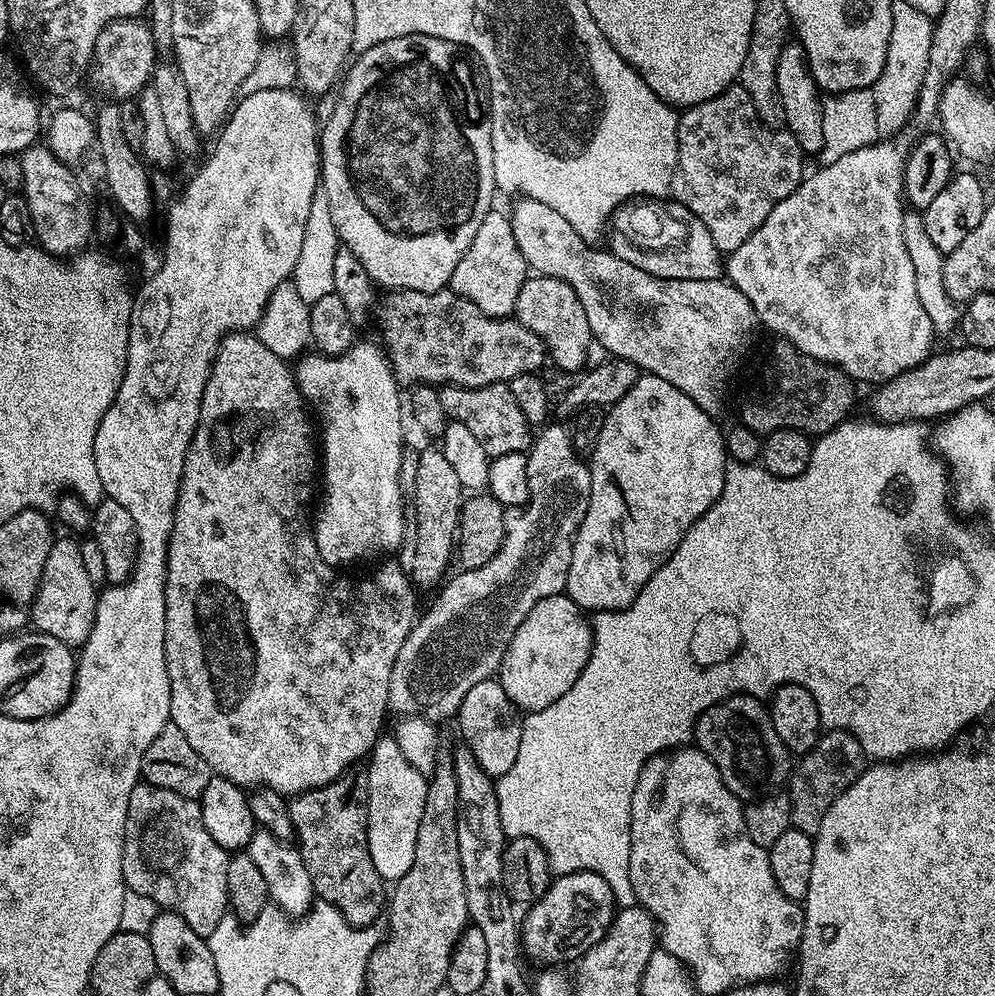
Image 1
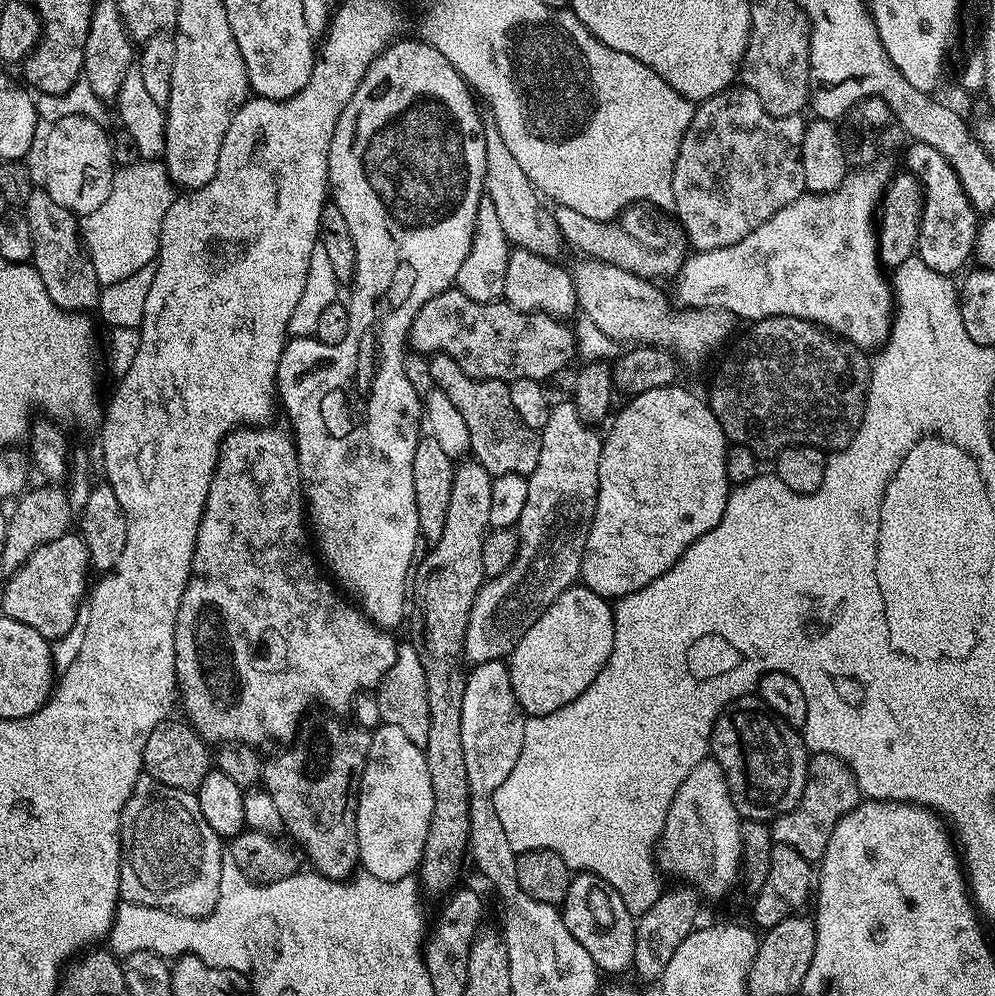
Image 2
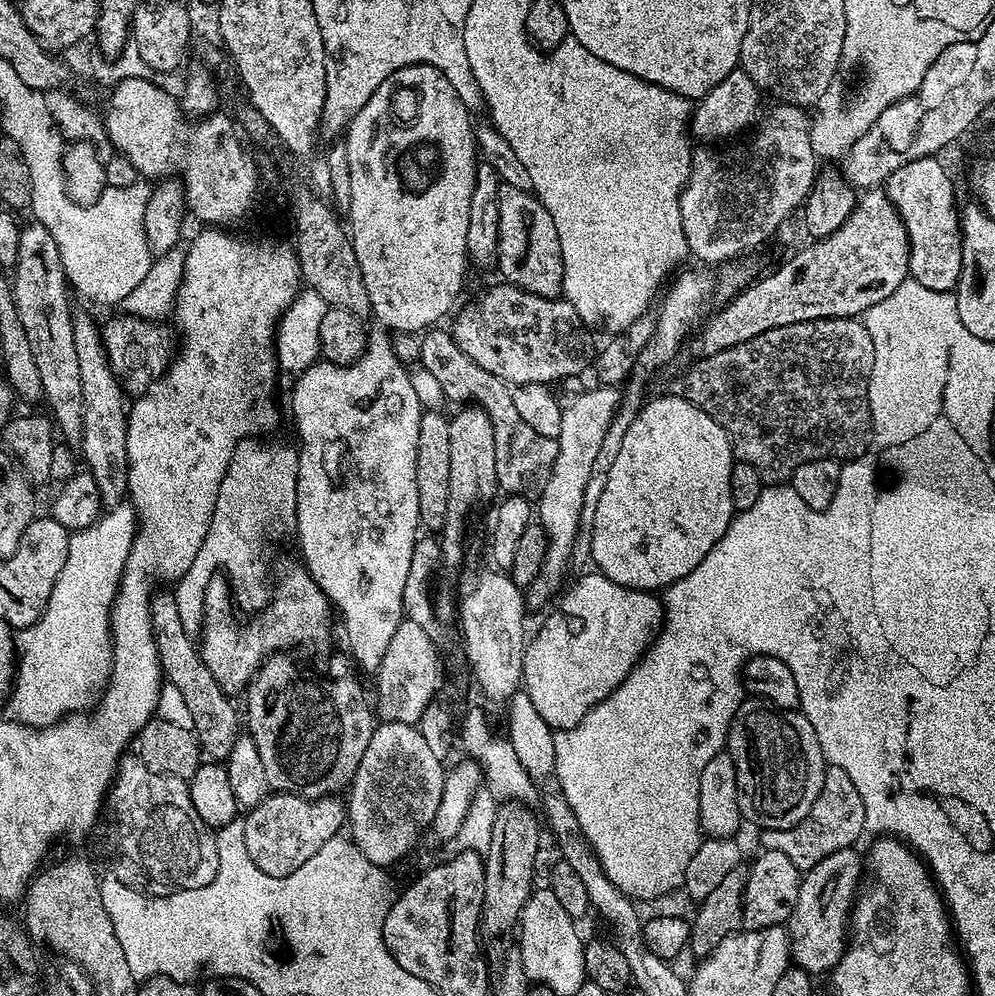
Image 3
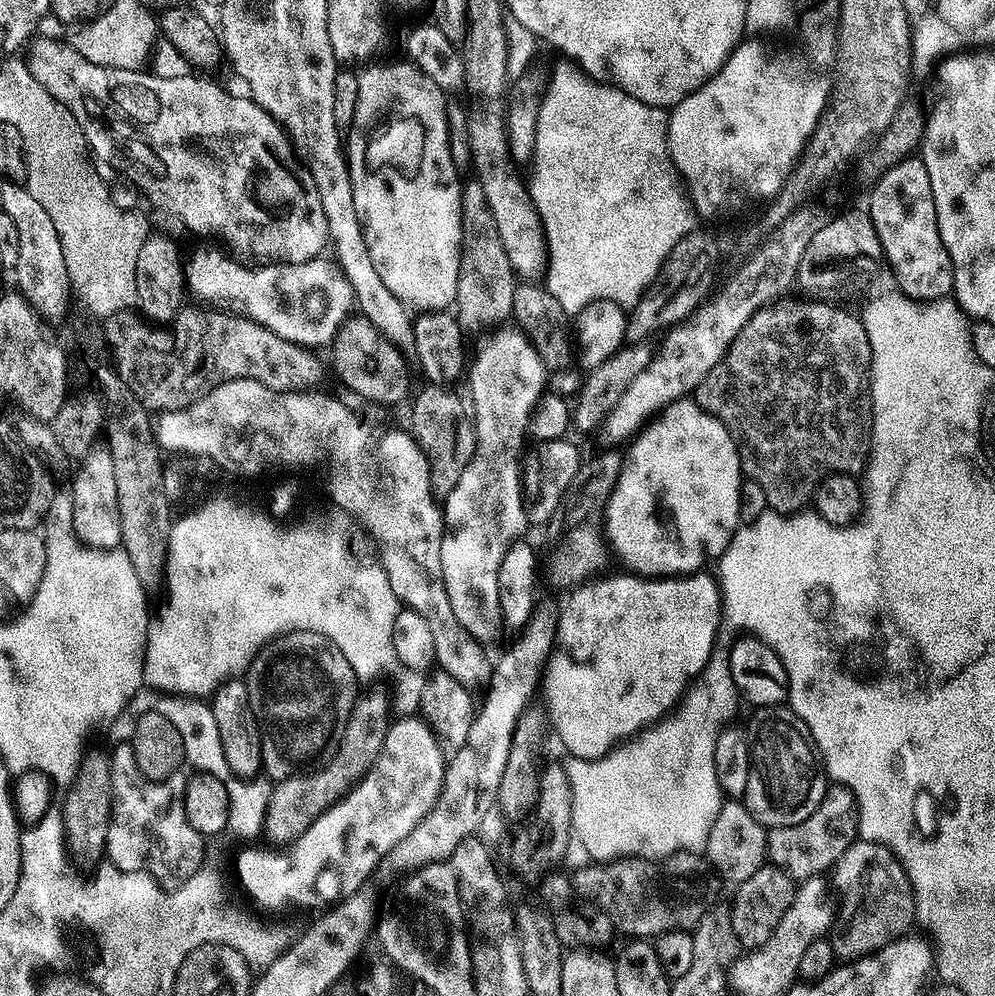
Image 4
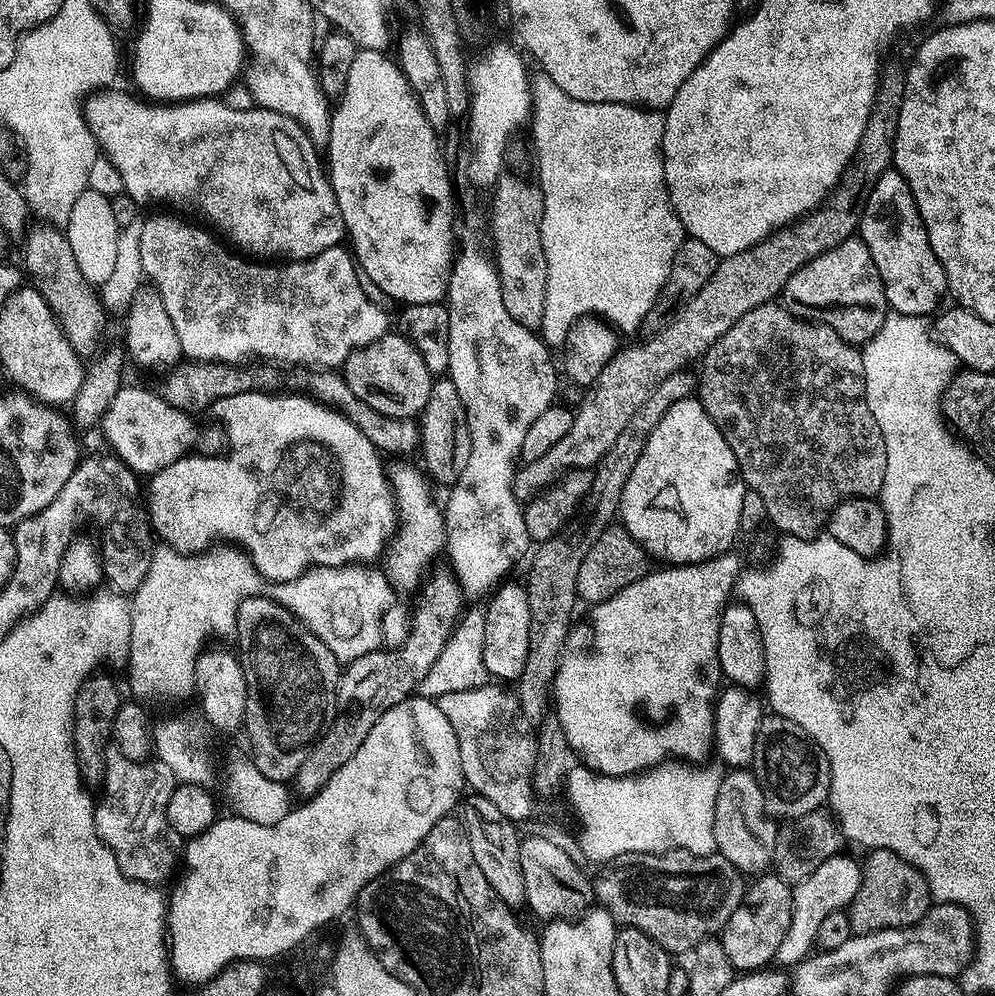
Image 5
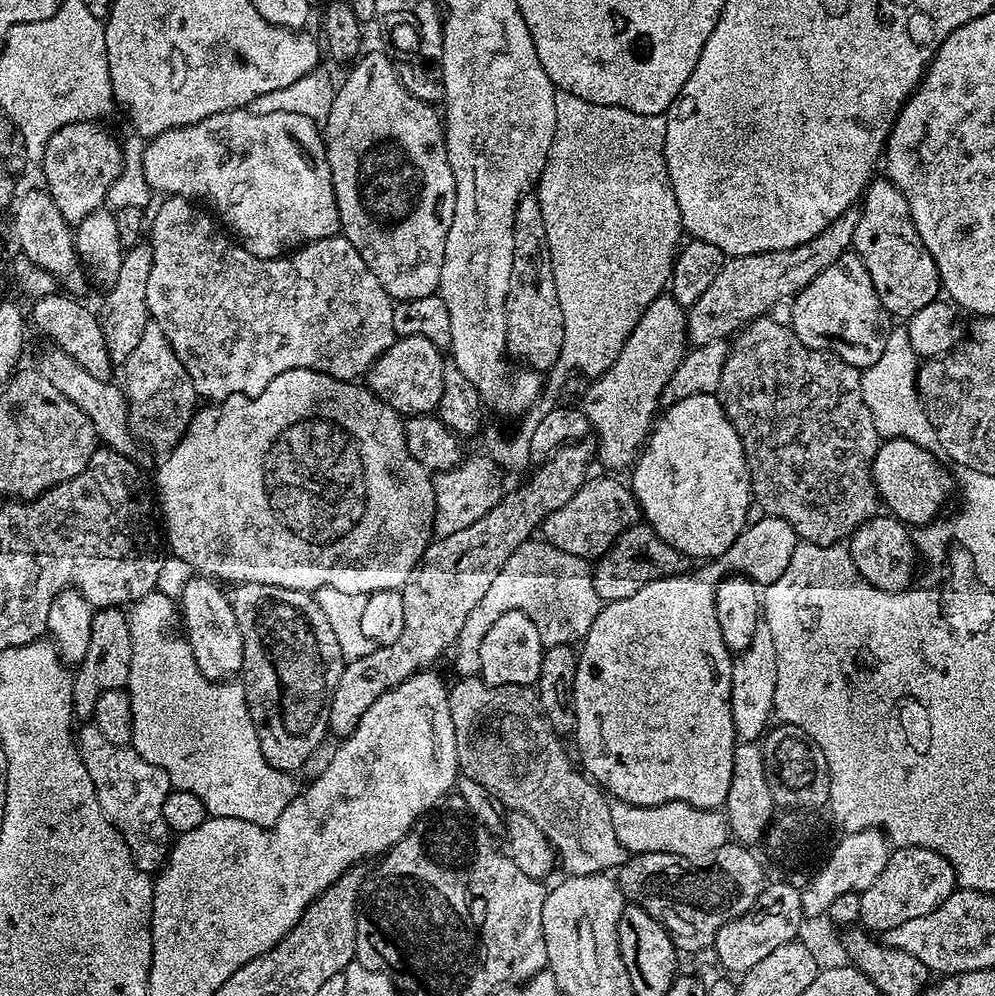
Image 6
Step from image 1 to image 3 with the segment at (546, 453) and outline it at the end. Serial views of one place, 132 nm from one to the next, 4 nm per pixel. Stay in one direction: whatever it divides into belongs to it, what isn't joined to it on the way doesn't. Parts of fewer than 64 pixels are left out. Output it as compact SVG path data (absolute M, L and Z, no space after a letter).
M595 387L589 392L578 393L569 404L567 401L563 405L562 430L556 439L558 458L554 458L546 490L542 490L538 501L538 523L544 527L546 543L540 573L526 589L526 604L529 609L542 607L548 599L551 601L561 591L560 583L563 582L564 575L570 572L572 547L580 529L586 482L590 482L594 458L601 449L602 438L606 437L606 430L609 429L611 419L620 404L621 393L615 387Z

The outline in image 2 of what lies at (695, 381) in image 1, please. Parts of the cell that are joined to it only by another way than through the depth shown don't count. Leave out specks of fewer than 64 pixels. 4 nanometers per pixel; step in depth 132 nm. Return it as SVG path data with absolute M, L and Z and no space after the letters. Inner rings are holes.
M491 118L484 120L484 137L486 138L484 190L490 202L494 202L498 219L502 222L502 230L506 230L509 245L525 248L539 256L559 257L559 252L565 251L566 245L558 230L558 224L551 211L547 207L544 209L545 201L530 182L530 178L526 178L526 170L522 170L522 166L518 166L514 159L514 154L510 154L495 120ZM581 259L577 268L571 269L572 281L576 287L576 302L581 313L588 315L588 320L604 336L612 340L629 340L632 346L651 346L666 348L681 365L700 364L730 334L735 317L724 309L689 308L681 310L674 306L673 301L664 297L664 292L651 279L644 279L634 273L628 273L616 265L604 264L600 260Z

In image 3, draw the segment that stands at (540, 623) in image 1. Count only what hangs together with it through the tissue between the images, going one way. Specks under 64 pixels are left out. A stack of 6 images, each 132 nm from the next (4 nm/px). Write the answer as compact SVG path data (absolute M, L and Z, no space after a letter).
M591 570L592 572L585 571L580 581L569 590L565 591L563 595L555 601L557 612L552 612L544 620L544 625L536 632L536 637L527 641L524 650L524 674L522 677L522 690L533 702L534 707L541 714L545 722L553 730L567 730L578 726L578 722L582 722L582 718L594 707L598 702L602 702L607 698L612 691L630 674L630 670L640 661L644 651L648 645L652 643L654 637L659 633L662 627L664 618L664 606L659 595L651 592L639 592L637 588L627 588L626 586L618 586L614 582L610 582L607 578L599 572L599 570Z

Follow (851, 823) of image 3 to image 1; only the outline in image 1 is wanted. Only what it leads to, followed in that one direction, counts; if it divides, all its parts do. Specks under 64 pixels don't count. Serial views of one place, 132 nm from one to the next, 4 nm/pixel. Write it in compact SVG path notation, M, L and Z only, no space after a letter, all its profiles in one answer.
M840 728L825 731L817 744L799 757L798 763L791 773L790 785L792 784L792 792L790 791L790 799L792 802L792 827L802 830L802 834L813 838L816 837L818 830L822 826L822 818L826 818L826 810L830 810L830 806L834 806L837 798L863 774L865 767L866 757L864 751L858 742L858 738L854 738L854 734L843 732Z

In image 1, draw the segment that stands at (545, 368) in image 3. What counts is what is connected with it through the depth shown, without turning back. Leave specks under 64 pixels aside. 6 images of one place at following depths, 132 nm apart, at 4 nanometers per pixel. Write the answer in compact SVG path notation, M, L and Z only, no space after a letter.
M392 290L380 304L376 316L380 319L380 336L384 339L383 351L388 353L392 372L401 386L457 384L463 388L481 388L503 384L518 378L518 374L539 373L546 364L546 349L542 338L515 318L487 316L466 298L451 290L438 292L406 292Z

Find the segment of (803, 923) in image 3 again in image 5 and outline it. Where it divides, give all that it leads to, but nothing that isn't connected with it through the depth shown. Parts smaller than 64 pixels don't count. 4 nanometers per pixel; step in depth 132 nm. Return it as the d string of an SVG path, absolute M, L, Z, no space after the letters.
M888 848L871 849L865 856L868 857L862 860L858 894L854 894L846 909L853 933L865 936L887 928L905 928L920 921L933 903L924 875Z

